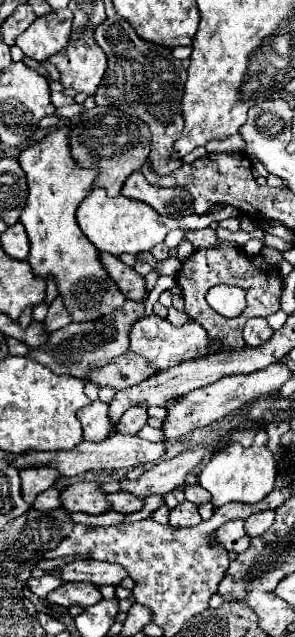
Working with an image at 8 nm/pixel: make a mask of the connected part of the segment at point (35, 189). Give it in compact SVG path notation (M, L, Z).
M59 127L45 139L23 149L17 157L29 185L29 197L21 213L21 223L27 229L31 243L27 261L33 273L39 277L53 277L59 293L65 297L65 305L71 311L73 321L87 321L115 311L125 303L125 297L105 271L95 271L97 249L85 241L85 235L75 221L75 211L93 189L93 181L99 171L77 165L71 155L69 133L71 127Z

